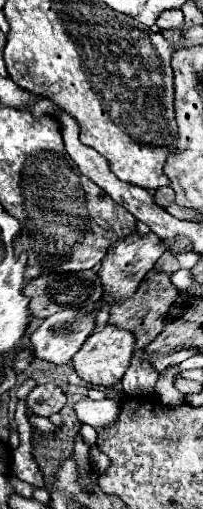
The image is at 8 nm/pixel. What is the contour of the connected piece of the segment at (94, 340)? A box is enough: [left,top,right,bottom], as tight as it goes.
[71,324,135,388]

